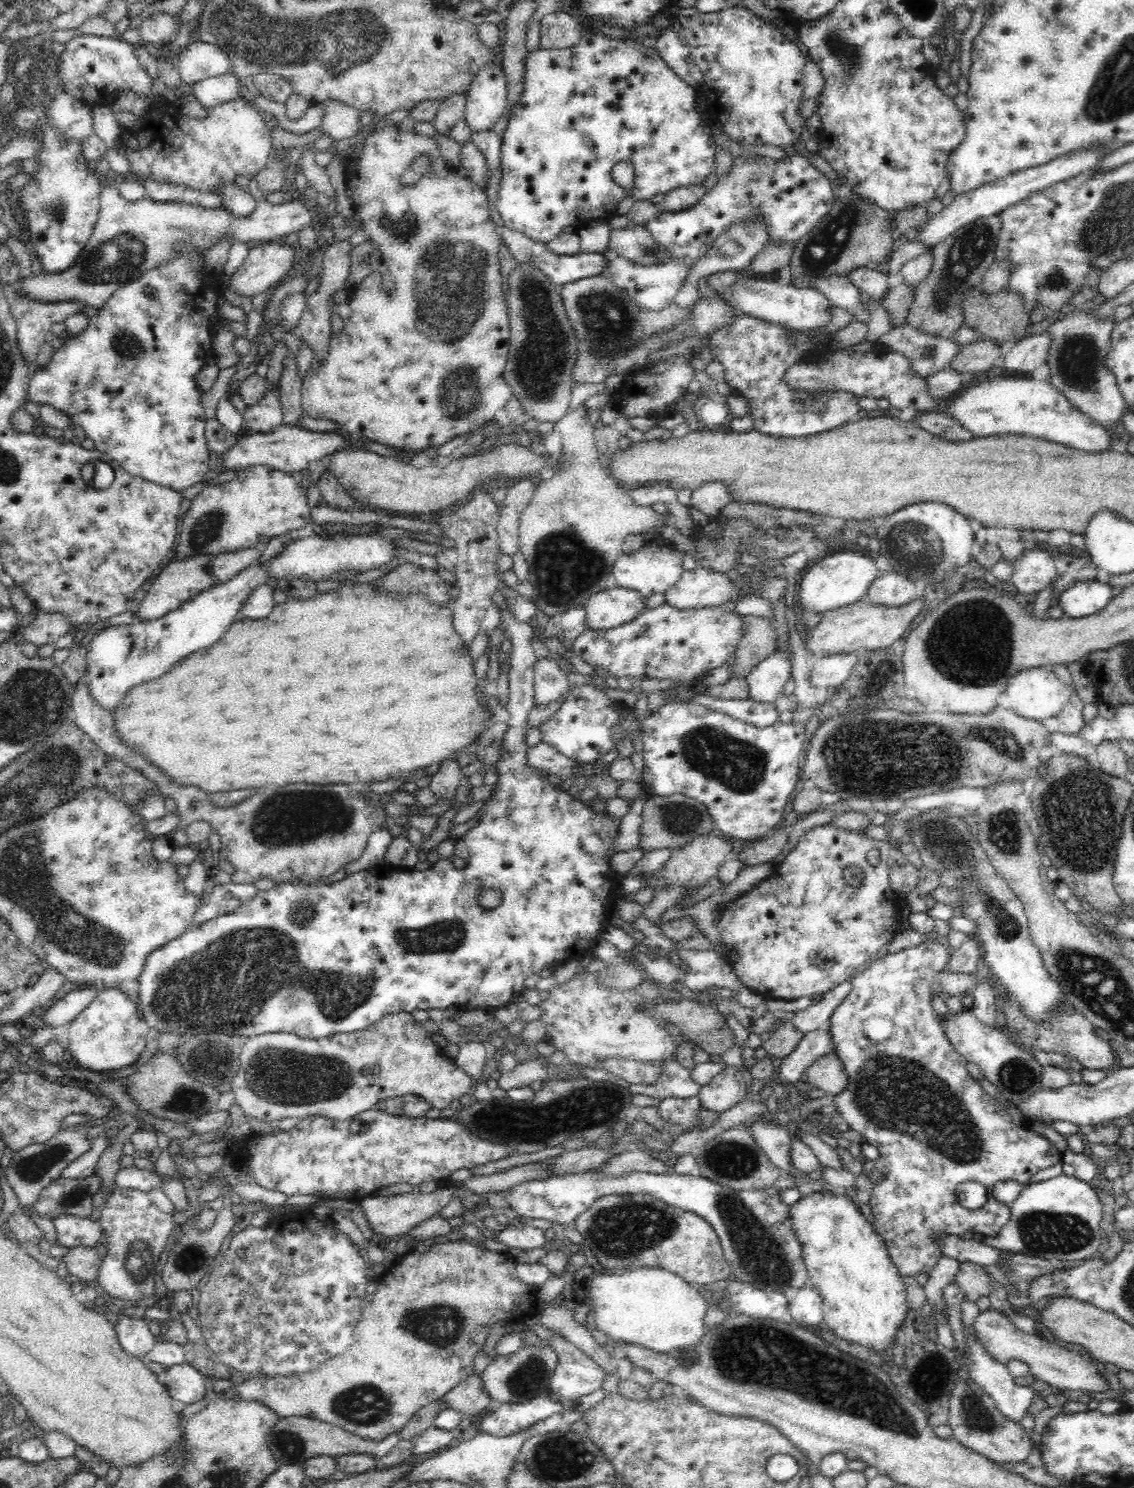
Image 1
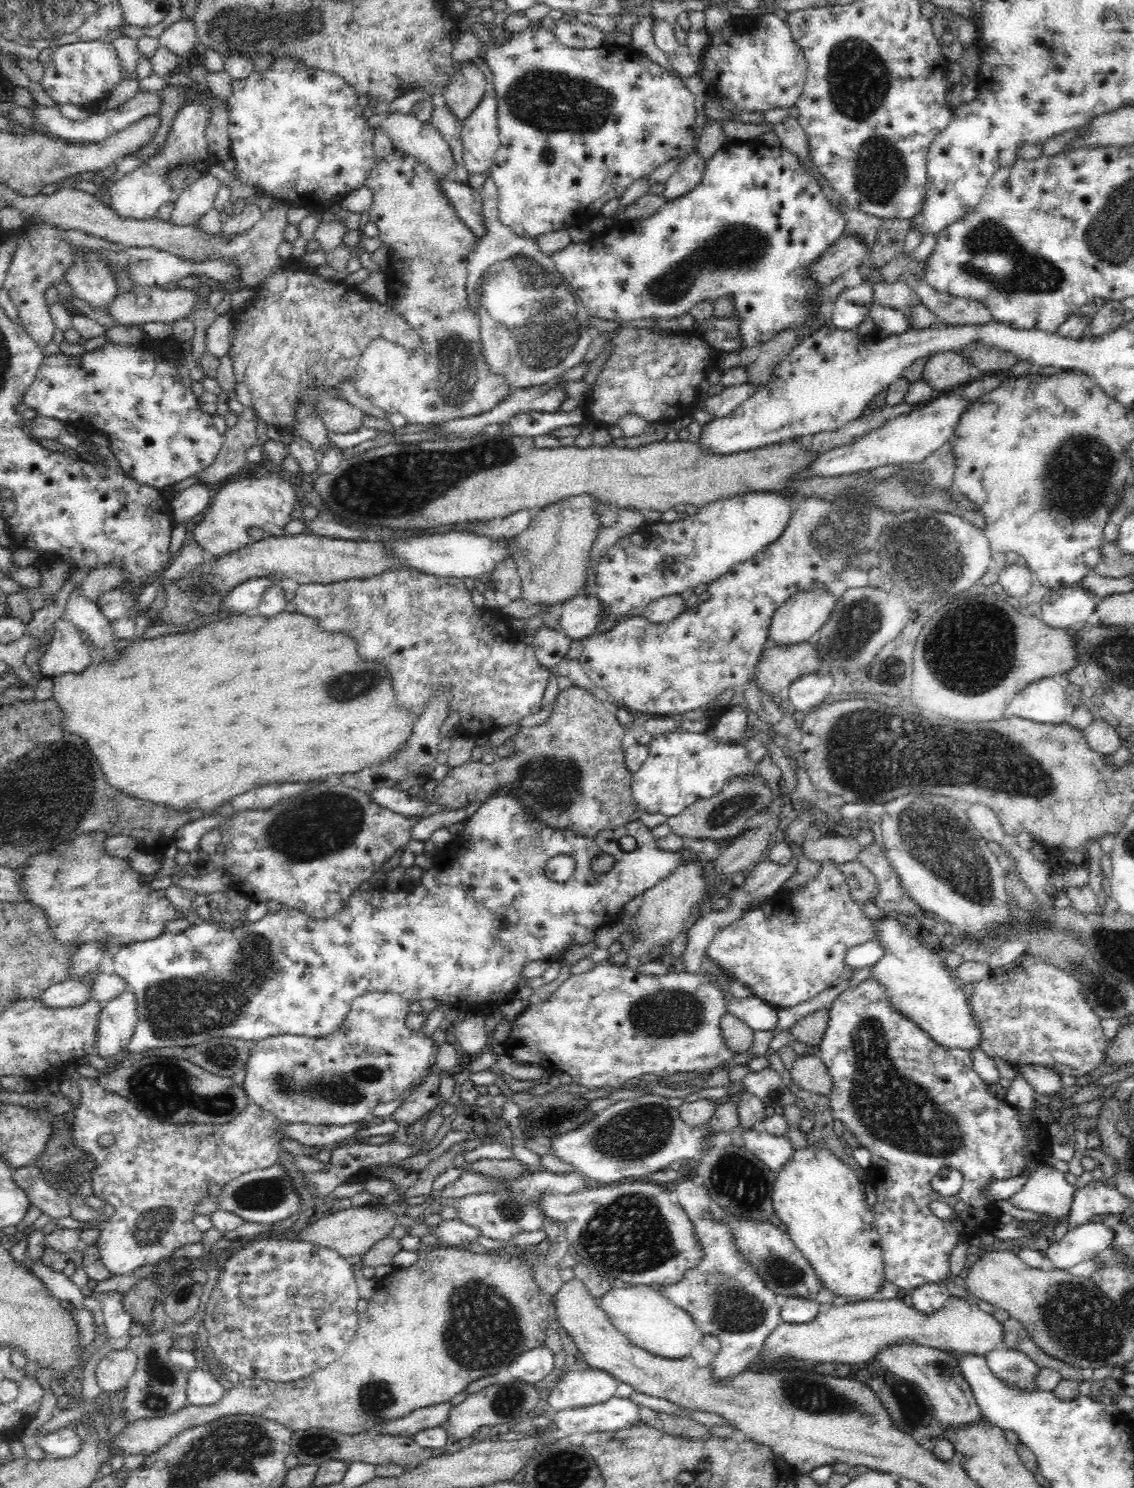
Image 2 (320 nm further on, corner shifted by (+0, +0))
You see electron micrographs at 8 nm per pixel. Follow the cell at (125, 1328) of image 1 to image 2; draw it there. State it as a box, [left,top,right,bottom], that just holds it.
[95,1350,137,1397]

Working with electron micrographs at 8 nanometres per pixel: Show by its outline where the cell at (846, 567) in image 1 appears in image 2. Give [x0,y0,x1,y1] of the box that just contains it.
[767,590,837,646]

